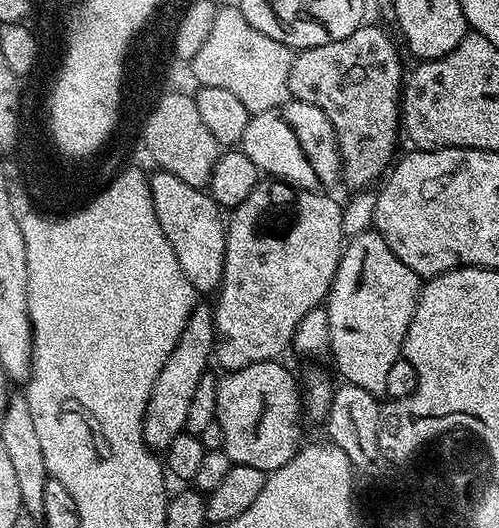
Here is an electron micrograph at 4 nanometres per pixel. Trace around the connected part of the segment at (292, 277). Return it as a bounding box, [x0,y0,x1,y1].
[213,178,347,372]

